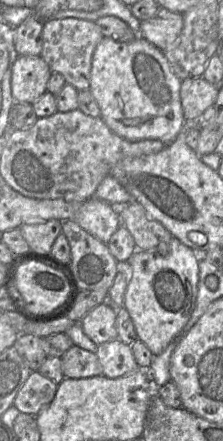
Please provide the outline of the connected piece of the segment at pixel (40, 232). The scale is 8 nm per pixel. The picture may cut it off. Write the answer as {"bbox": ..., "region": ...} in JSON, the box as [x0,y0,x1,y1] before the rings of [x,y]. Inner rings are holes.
{"bbox":[19,219,62,253],"region":[[[50,219],[44,222],[25,223],[19,229],[30,249],[50,253],[55,239],[62,232],[62,221]]]}

